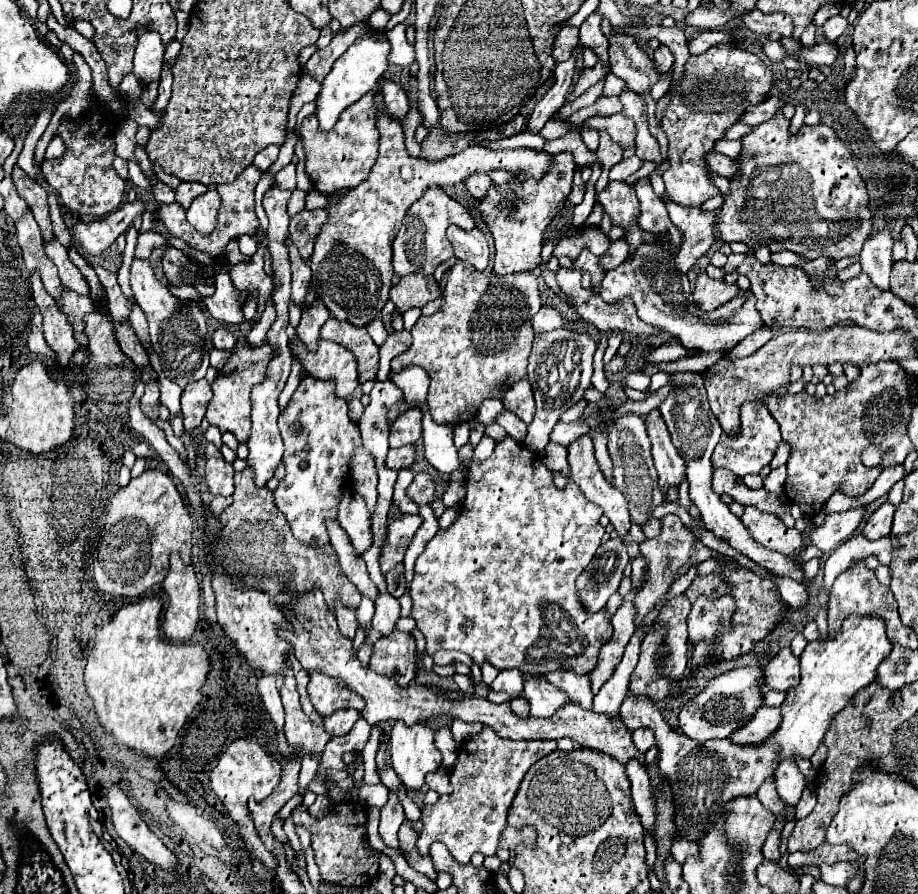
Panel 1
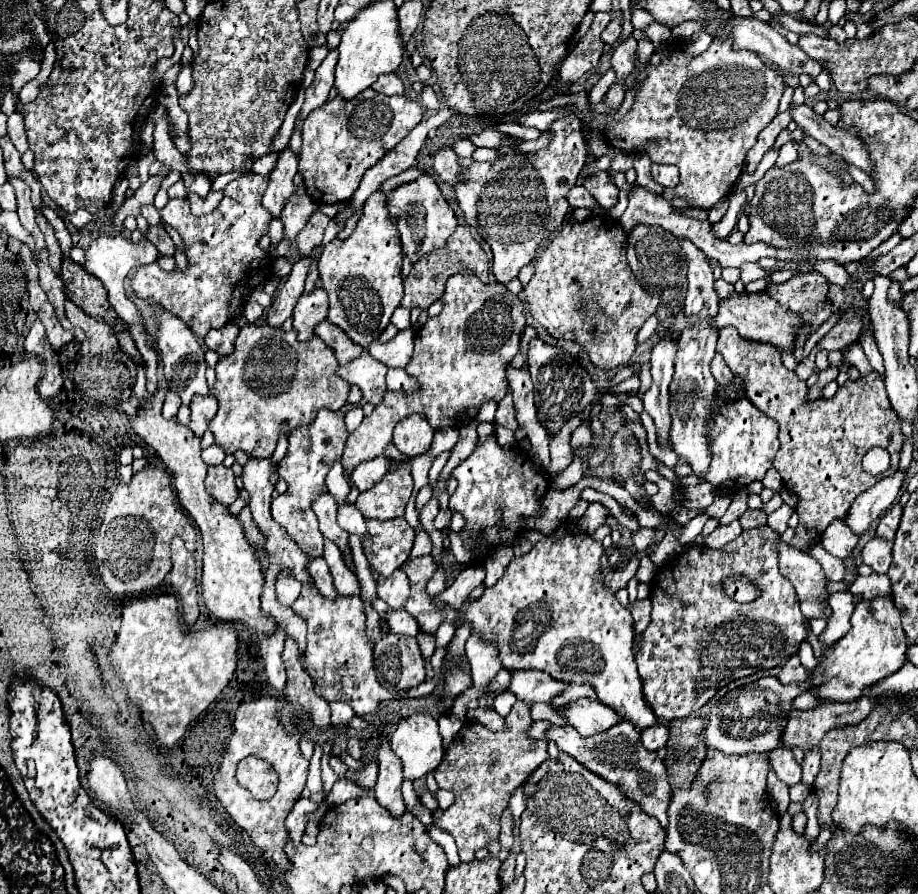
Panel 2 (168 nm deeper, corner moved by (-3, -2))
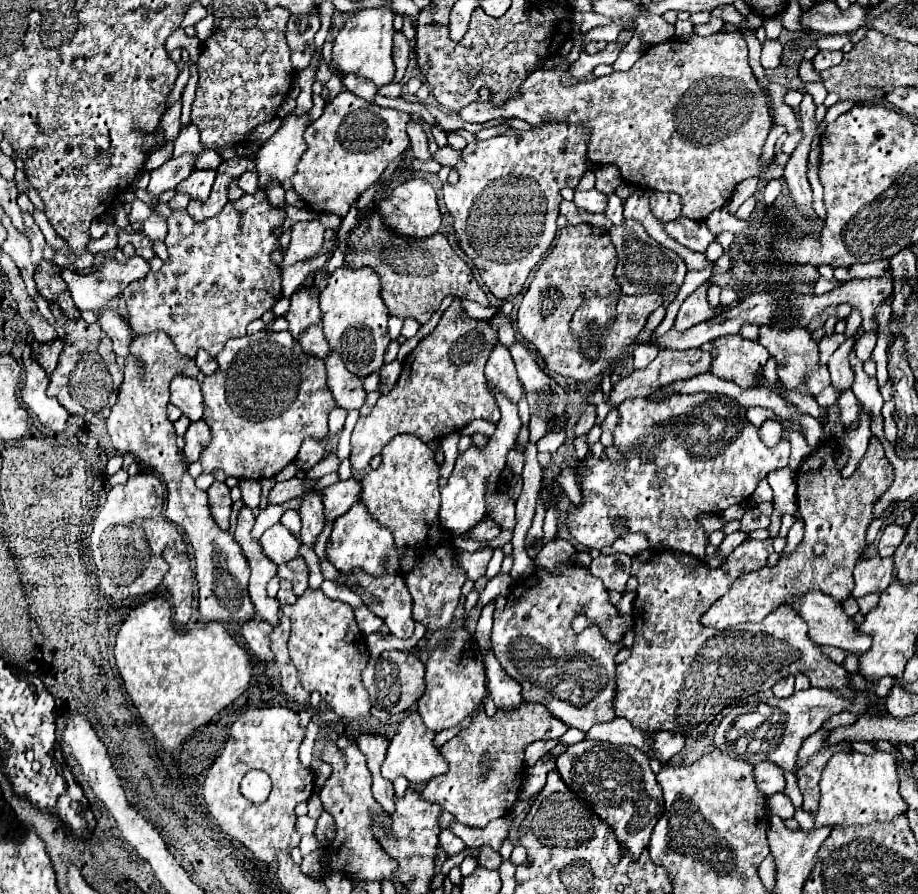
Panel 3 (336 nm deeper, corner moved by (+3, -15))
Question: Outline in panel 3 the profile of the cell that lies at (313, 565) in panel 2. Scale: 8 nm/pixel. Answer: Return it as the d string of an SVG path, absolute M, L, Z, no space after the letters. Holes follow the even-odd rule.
M296 556L294 560L282 564L278 568L278 574L292 582L296 596L300 596L304 592L304 588L308 588L308 568L306 568L306 562L302 556Z

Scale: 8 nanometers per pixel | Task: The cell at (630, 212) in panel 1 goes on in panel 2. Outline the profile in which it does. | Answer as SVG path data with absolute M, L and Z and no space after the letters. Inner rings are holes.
M600 171L600 173L592 175L592 177L586 177L584 187L590 191L590 195L592 195L604 209L614 207L616 201L618 201L618 187L610 181L610 177L608 177L606 171Z

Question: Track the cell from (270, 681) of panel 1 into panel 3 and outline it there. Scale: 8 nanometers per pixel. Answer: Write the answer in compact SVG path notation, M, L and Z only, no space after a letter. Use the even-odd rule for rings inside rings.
M252 618L242 624L242 636L256 656L274 656L270 650L270 640L268 640L270 632L272 632L272 626L258 618Z

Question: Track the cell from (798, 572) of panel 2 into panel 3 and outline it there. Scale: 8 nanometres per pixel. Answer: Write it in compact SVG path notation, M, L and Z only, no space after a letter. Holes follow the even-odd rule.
M808 592L806 596L802 596L802 600L794 600L792 608L804 618L804 622L808 624L808 634L816 644L836 646L844 652L852 652L854 656L862 656L864 652L870 650L870 646L872 646L870 636L858 634L858 626L854 624L854 620L848 618L844 614L842 606L836 600L830 600L830 596L822 596L820 592Z

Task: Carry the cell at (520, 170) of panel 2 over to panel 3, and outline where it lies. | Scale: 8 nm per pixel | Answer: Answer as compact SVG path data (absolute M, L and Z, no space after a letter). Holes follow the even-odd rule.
M548 122L532 126L530 130L510 128L504 134L498 134L490 140L470 142L462 150L462 160L454 166L458 170L458 184L444 186L444 202L448 212L454 218L454 234L462 252L474 262L480 270L480 276L492 296L504 300L522 292L528 274L542 260L544 252L550 248L556 236L556 218L558 204L562 202L560 190L570 186L574 188L582 174L588 170L586 152L588 152L590 132L578 124L566 122Z

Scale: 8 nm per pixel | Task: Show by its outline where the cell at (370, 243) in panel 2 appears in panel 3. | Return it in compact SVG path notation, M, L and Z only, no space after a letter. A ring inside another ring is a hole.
M338 268L320 294L322 308L322 328L332 350L336 350L346 368L358 378L380 372L384 366L384 354L390 344L388 336L388 312L380 298L380 280L370 272L370 268L350 270Z

